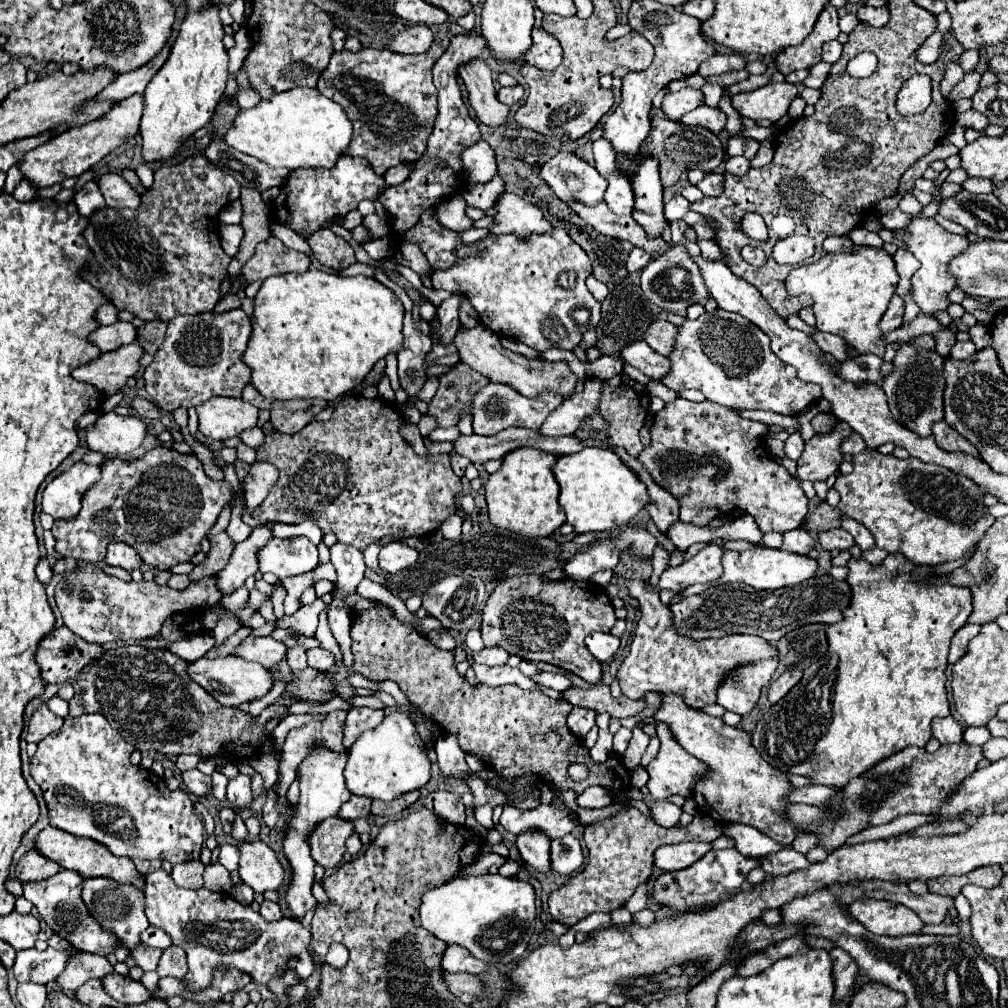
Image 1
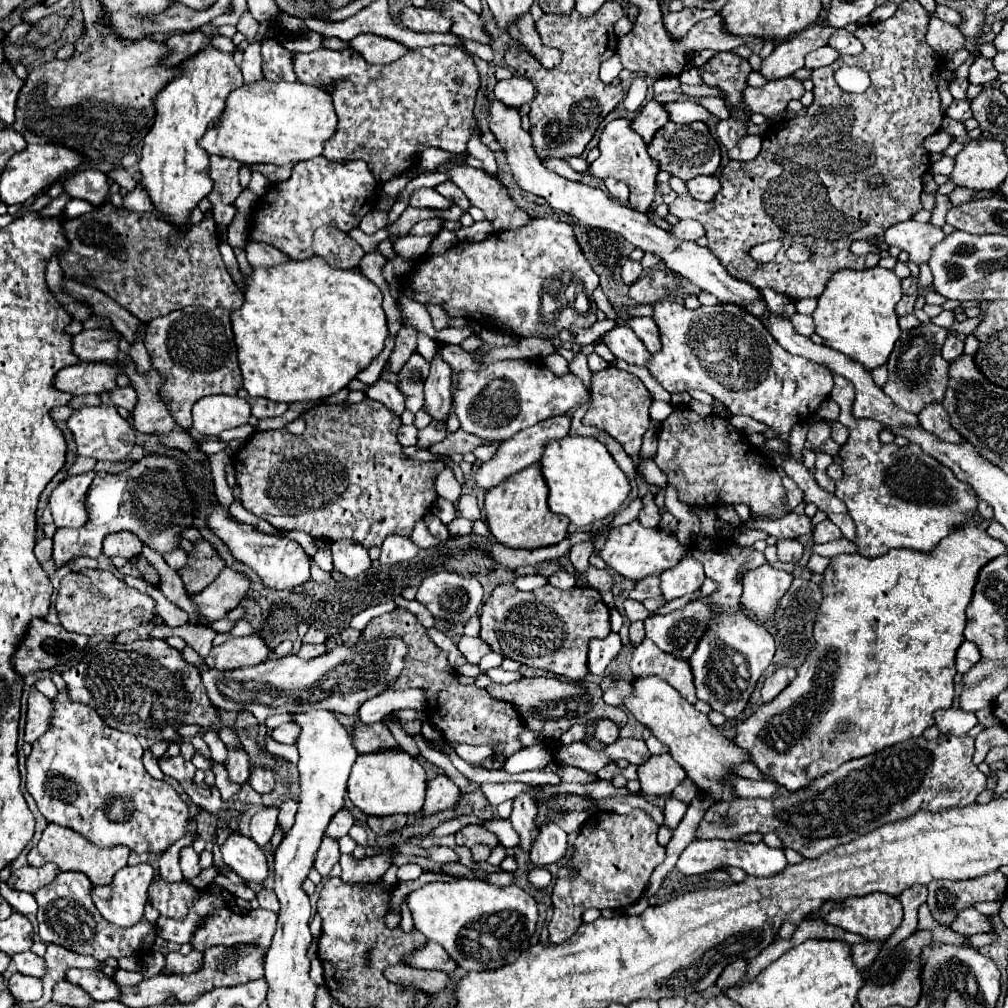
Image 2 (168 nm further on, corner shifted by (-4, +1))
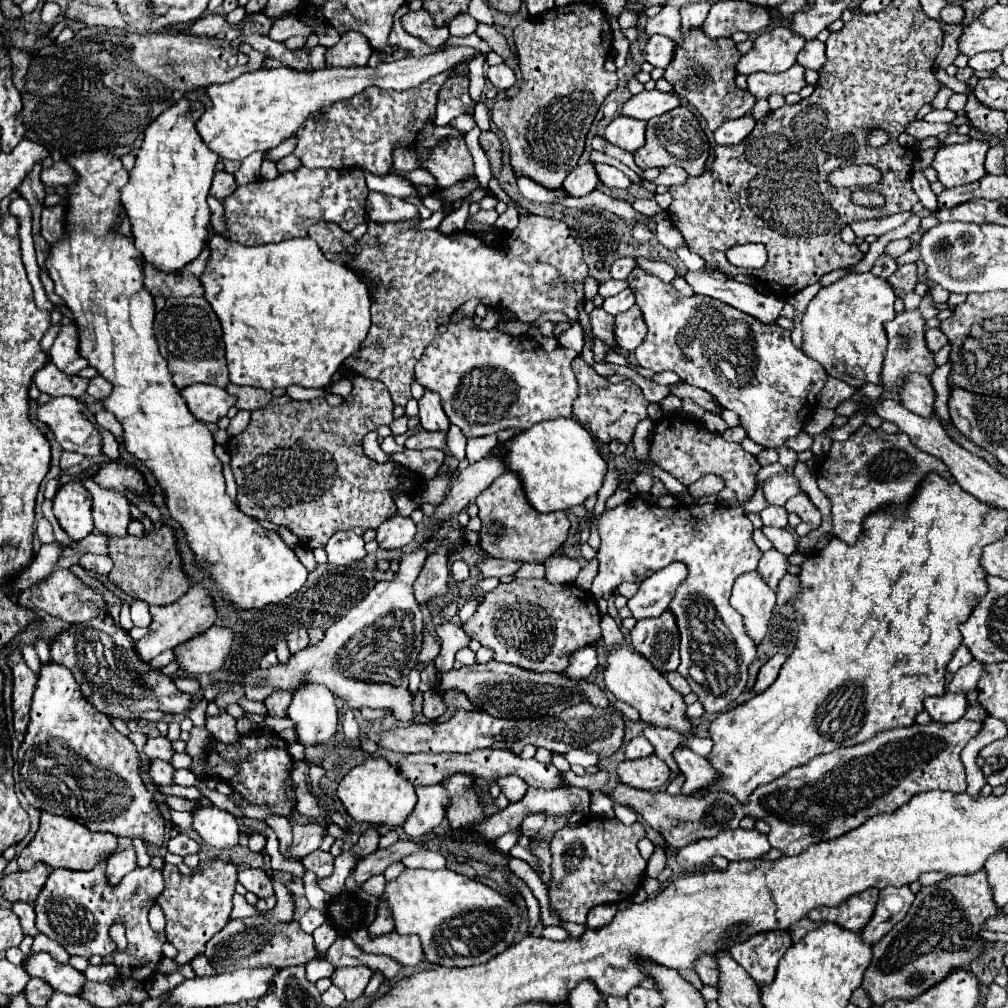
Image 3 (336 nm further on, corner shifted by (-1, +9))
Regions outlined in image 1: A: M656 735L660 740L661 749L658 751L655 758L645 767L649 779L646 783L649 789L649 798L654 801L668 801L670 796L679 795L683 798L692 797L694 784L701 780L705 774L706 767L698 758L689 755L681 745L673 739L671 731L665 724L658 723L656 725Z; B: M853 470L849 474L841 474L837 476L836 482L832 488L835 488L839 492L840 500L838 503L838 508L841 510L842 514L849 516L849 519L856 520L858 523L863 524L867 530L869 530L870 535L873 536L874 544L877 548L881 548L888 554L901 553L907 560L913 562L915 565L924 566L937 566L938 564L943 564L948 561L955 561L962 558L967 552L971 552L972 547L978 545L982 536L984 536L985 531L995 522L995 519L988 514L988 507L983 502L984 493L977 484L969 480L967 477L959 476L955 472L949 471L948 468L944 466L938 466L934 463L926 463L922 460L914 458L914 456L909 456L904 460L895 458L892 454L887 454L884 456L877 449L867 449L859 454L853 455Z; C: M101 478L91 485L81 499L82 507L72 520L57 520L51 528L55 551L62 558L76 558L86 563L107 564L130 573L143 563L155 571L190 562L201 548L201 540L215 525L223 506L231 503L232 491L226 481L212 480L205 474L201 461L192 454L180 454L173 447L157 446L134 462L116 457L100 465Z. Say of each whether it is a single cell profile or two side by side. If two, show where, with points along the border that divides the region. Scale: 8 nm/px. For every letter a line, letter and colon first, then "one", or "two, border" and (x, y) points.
A: one
B: one
C: two, border (143, 562), (128, 543), (113, 541), (105, 549), (103, 563)

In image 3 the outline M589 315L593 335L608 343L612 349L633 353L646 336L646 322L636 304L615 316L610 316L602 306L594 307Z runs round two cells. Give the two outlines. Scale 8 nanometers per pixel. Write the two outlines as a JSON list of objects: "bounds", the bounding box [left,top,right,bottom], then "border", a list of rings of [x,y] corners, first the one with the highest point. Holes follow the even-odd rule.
[{"bounds":[614,305,647,353],"border":[[[638,305],[615,315],[614,339],[616,349],[623,353],[633,353],[642,343],[647,333],[646,322]]]},{"bounds":[589,306,616,349],"border":[[[602,306],[594,307],[589,315],[593,335],[597,335],[603,342],[608,343],[610,348],[616,349],[614,339],[615,316],[610,316]]]}]

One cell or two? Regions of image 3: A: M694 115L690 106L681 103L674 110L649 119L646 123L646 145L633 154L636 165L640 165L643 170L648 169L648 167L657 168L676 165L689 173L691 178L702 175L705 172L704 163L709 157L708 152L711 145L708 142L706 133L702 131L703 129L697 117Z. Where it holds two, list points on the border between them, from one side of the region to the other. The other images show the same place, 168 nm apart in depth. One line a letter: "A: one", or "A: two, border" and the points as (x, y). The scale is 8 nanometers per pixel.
A: one

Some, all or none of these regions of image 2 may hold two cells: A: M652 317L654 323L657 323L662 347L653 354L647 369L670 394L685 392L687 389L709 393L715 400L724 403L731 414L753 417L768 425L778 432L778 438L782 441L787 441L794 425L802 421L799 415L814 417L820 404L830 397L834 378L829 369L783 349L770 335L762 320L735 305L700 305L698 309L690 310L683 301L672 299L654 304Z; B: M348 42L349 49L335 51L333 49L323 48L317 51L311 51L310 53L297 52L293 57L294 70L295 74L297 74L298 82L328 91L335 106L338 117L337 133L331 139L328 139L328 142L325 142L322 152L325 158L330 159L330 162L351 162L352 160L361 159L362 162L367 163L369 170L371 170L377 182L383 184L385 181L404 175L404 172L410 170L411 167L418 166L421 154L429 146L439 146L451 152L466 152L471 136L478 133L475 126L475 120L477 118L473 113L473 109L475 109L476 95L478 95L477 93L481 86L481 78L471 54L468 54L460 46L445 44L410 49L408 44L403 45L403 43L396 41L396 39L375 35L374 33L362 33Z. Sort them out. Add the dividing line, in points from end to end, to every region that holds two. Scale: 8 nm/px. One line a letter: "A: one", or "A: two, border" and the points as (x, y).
A: one
B: two, border (350, 48), (356, 50), (366, 61), (379, 64), (388, 63), (412, 50)

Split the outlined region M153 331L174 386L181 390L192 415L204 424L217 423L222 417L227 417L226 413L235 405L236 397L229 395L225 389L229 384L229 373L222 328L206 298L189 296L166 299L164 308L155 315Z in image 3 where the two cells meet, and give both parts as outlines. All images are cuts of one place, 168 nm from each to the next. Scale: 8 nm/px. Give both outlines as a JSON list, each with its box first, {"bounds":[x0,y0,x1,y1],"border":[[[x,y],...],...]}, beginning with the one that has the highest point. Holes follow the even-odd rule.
[{"bounds":[153,296,229,390],"border":[[[204,296],[170,297],[166,299],[164,308],[157,311],[153,324],[154,336],[158,342],[160,355],[167,361],[174,386],[178,390],[191,384],[214,384],[226,388],[229,384],[229,373],[225,359],[225,345],[222,341],[220,321],[210,303]]]},{"bounds":[181,384,236,424],"border":[[[191,384],[181,389],[181,395],[192,415],[204,424],[227,417],[226,413],[236,403],[236,397],[214,384]]]}]

